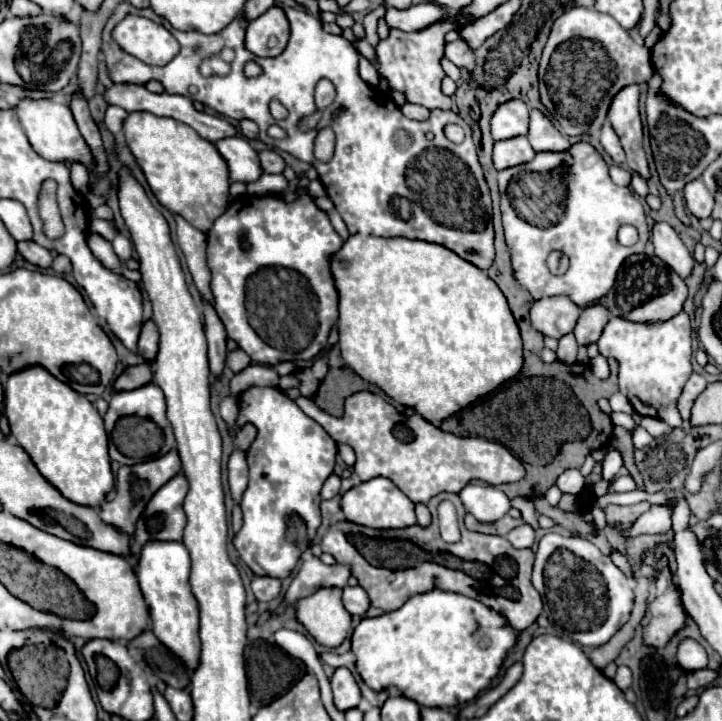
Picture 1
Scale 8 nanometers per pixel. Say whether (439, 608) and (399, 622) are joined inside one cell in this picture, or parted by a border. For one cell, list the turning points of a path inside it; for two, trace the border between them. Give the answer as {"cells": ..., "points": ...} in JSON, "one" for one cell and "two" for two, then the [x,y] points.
{"cells":"one","points":[[417,604]]}

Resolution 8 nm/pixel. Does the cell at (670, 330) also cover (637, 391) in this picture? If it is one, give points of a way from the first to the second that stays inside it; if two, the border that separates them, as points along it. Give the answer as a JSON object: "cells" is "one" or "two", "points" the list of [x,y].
{"cells":"one","points":[[657,363]]}

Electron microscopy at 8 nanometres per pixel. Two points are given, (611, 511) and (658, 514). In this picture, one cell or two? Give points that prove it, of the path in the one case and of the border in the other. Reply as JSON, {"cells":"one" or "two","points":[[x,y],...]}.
{"cells":"two","points":[[622,528],[632,526],[644,512],[650,509],[651,505]]}

